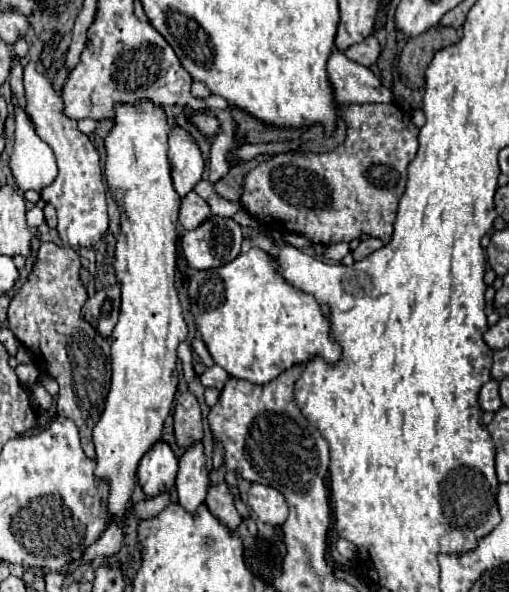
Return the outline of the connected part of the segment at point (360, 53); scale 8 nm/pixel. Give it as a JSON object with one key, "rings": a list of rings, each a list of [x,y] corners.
{"rings":[[[369,35],[365,41],[361,41],[361,43],[357,43],[357,45],[351,45],[351,47],[345,51],[345,55],[347,55],[351,61],[357,61],[359,65],[365,65],[365,67],[375,65],[379,53],[381,53],[379,41],[377,41],[373,35]]]}

